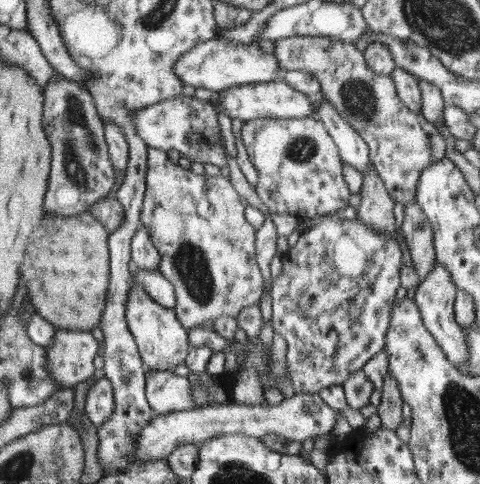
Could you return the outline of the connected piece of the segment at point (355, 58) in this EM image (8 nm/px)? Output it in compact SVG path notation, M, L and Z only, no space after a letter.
M289 36L280 38L274 43L274 56L280 62L284 72L300 70L311 73L322 83L322 95L338 112L340 116L352 124L352 128L360 134L370 147L370 160L376 168L386 190L396 202L406 206L408 202L418 200L419 178L424 169L428 169L434 162L446 157L446 141L436 127L428 122L421 113L406 108L400 100L395 84L389 75L375 74L368 66L362 52L356 50L355 43L334 40L334 37L318 36Z

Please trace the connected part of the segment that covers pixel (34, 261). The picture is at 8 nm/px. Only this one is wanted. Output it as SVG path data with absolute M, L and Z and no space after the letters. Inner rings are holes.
M91 211L82 212L72 217L56 218L49 216L45 213L41 226L36 229L34 236L27 245L27 258L23 262L23 266L20 268L20 280L27 288L28 297L30 301L34 303L36 312L42 317L47 319L50 324L53 324L58 329L64 330L84 330L84 332L90 332L95 326L100 327L100 320L104 315L104 310L107 308L107 293L108 286L111 286L111 267L110 267L110 238L112 232L103 227L103 224L98 219L94 218Z

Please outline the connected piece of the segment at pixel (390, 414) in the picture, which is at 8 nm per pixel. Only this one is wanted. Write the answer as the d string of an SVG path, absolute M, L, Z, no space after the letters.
M390 372L384 378L384 386L381 388L381 403L377 406L377 412L382 419L383 430L394 430L399 432L403 422L402 404L398 380L390 376Z

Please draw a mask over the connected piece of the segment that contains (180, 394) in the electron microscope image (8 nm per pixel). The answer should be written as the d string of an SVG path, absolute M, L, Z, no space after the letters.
M147 370L145 373L145 395L154 414L171 413L196 407L192 398L192 386L187 377L178 376L172 370Z

